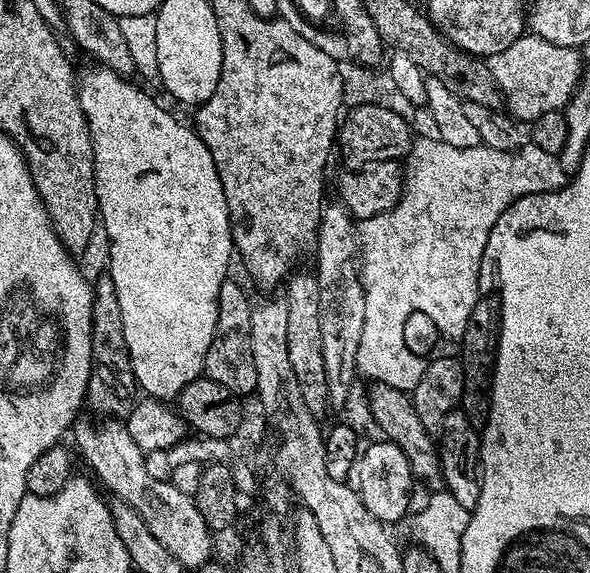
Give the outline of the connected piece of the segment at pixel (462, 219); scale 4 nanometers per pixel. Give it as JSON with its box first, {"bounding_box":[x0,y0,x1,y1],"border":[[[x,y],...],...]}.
{"bounding_box":[356,135,570,391],"border":[[[432,135],[417,136],[413,140],[403,170],[404,190],[400,192],[397,205],[363,222],[358,229],[358,260],[360,282],[366,295],[366,319],[364,338],[356,356],[356,372],[361,378],[369,377],[369,382],[377,385],[411,391],[416,388],[418,379],[422,379],[426,361],[406,347],[403,328],[407,317],[414,312],[425,313],[445,338],[448,336],[452,343],[458,343],[462,335],[466,335],[470,311],[474,311],[474,303],[482,295],[480,265],[485,264],[486,239],[494,223],[498,223],[498,215],[520,197],[561,189],[568,184],[570,177],[562,171],[559,157],[531,143],[507,153],[482,144],[450,147],[450,143]]]}

